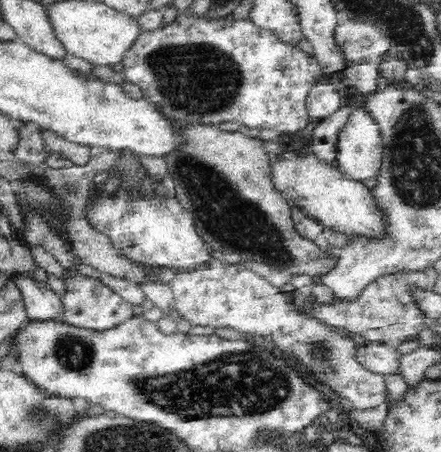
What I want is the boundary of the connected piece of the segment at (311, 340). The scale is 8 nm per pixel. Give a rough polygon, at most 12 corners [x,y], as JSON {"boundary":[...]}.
{"boundary":[[213,258],[178,272],[173,308],[278,349],[357,411],[386,401],[354,341],[261,275]]}

